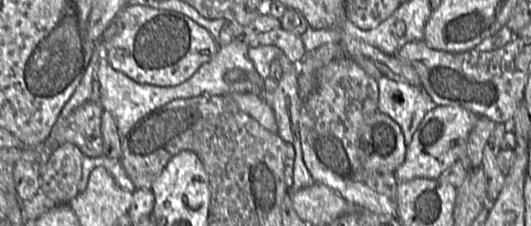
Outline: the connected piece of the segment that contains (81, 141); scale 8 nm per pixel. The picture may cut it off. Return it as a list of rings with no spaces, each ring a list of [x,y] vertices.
[[[88,100],[73,110],[66,118],[58,118],[46,140],[52,146],[72,143],[85,156],[103,155],[101,116],[104,109]]]

